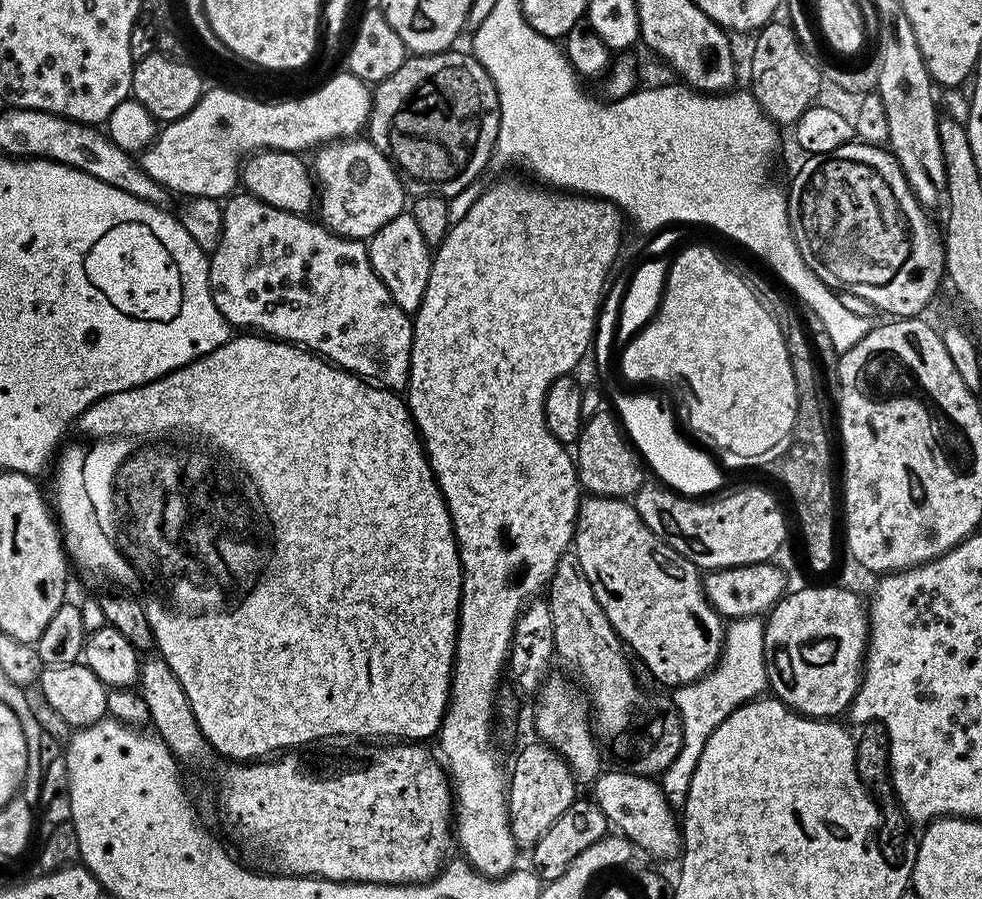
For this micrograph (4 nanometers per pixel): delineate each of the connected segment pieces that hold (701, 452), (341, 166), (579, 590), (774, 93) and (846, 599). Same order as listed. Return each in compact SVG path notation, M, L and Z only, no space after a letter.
M620 394L616 398L616 414L621 425L627 434L633 447L641 455L641 459L647 464L647 467L656 472L656 477L663 485L671 488L679 495L685 495L689 498L702 498L714 493L724 482L722 467L717 459L707 450L694 446L688 442L678 430L674 420L673 412L667 404L660 398L652 394Z
M345 138L343 140L332 141L329 144L323 144L315 151L316 156L314 162L312 161L312 172L318 187L318 212L320 208L319 219L325 227L331 229L332 232L339 234L339 236L346 237L353 240L367 241L378 230L382 230L382 226L386 226L386 222L390 222L395 216L401 215L406 208L406 200L404 204L404 184L401 173L394 167L393 161L389 159L383 152L379 152L372 141L367 138Z
M574 550L564 552L558 560L546 589L546 599L552 616L555 653L576 671L581 684L579 687L586 693L586 700L594 717L594 731L597 737L603 741L606 748L608 743L609 750L624 763L621 765L627 771L653 778L659 777L659 772L660 775L667 773L674 758L678 758L678 750L682 750L680 712L669 697L667 700L656 692L643 692L640 689L640 684L632 673L633 661L626 651L626 645L614 630L601 603L594 597L593 586L583 573L582 564Z
M773 19L755 33L752 44L752 85L750 91L762 106L765 116L777 125L795 125L807 108L816 104L822 72L816 69L813 57L801 48L791 23Z
M800 588L780 597L764 620L764 657L768 688L775 699L815 720L847 713L860 688L864 653L868 650L868 609L865 601L848 588Z

